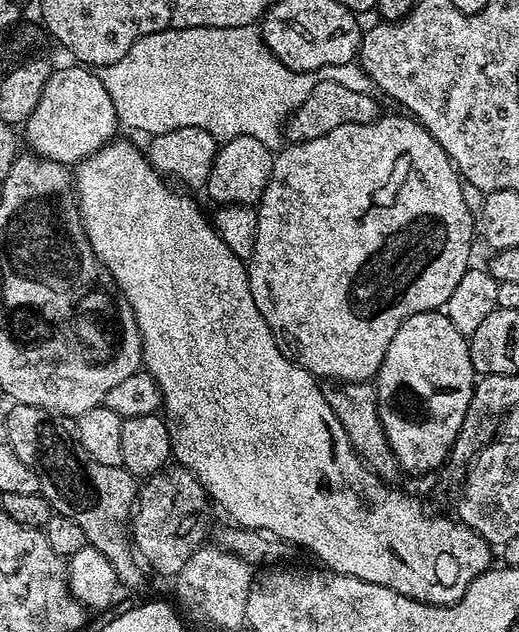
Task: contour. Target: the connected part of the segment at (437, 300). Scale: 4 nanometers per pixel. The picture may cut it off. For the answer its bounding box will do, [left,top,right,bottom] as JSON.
[247,115,475,382]

